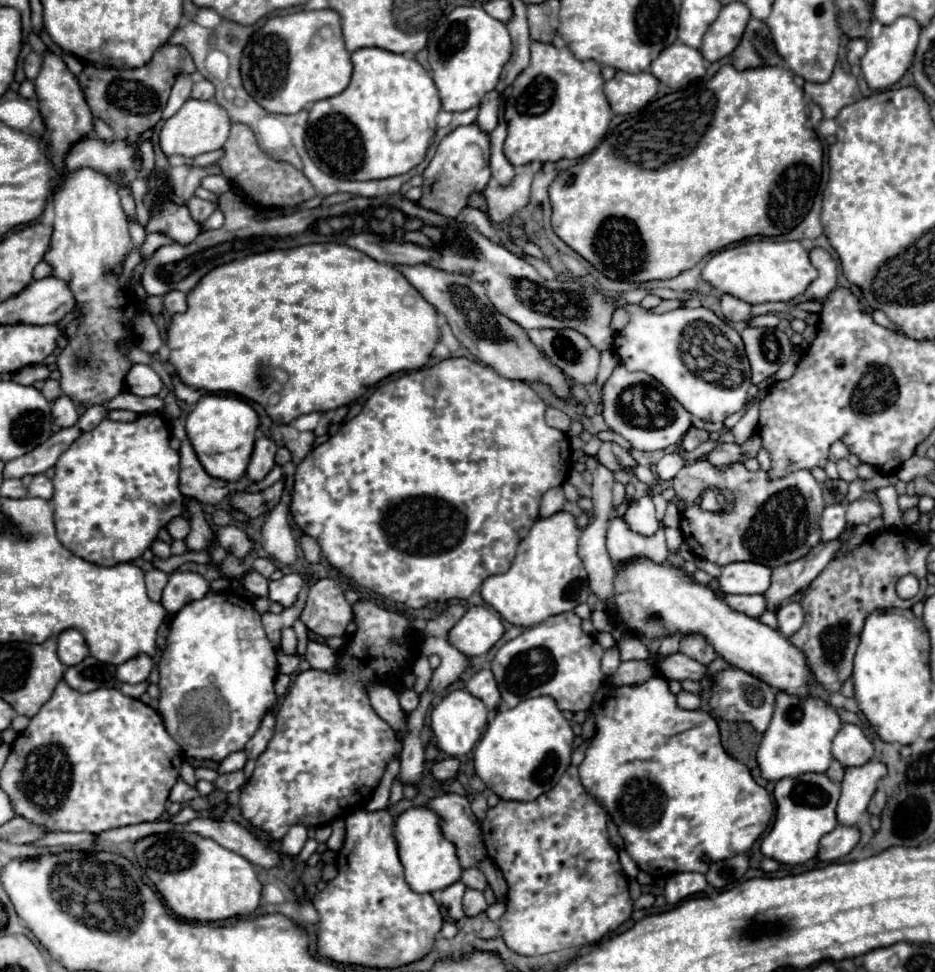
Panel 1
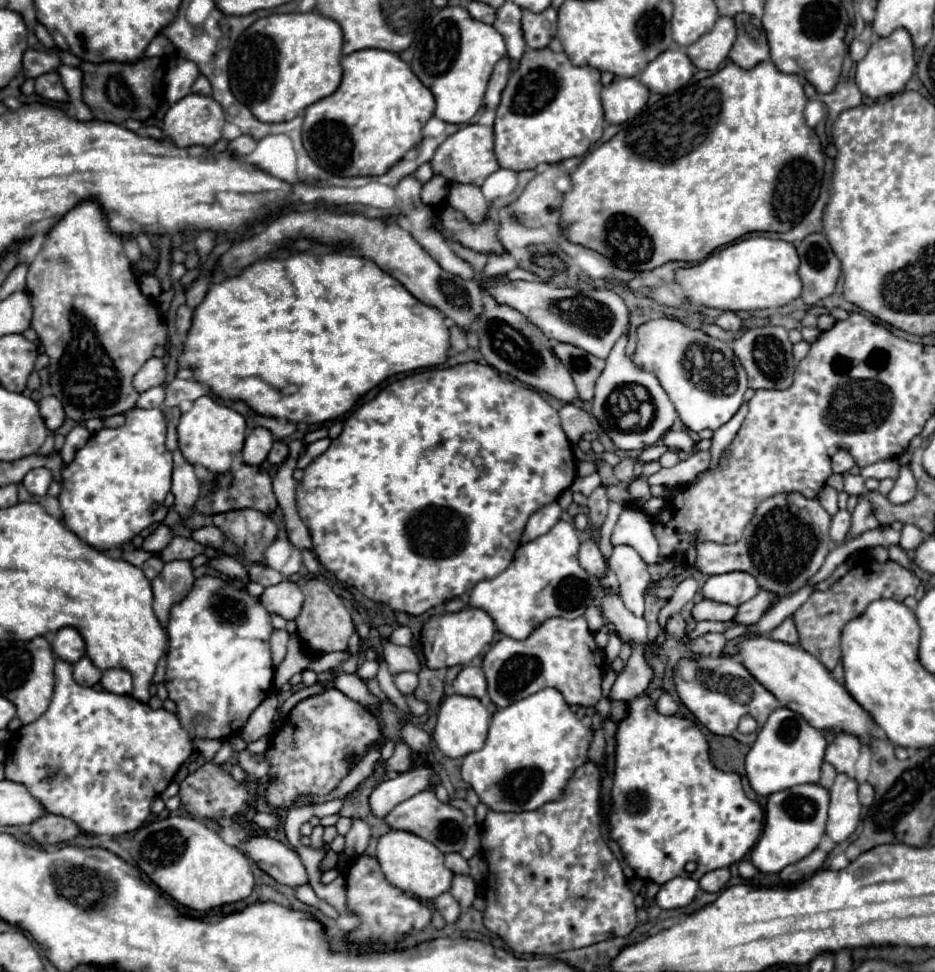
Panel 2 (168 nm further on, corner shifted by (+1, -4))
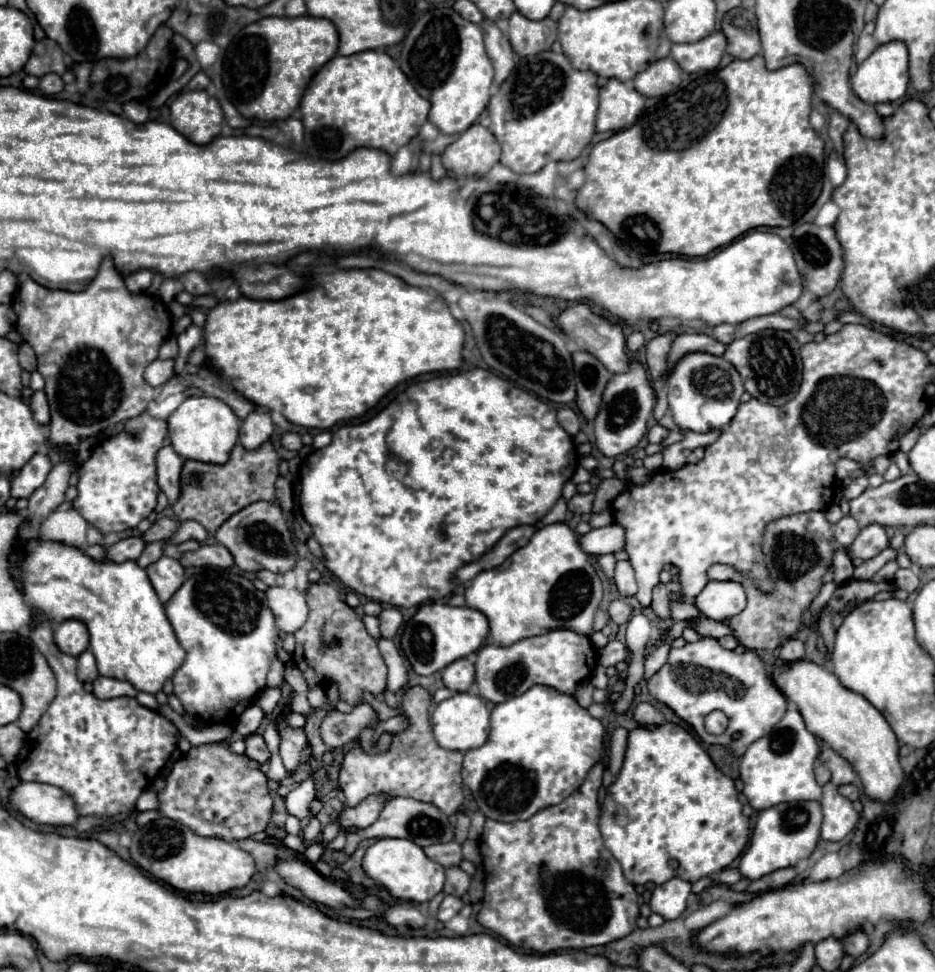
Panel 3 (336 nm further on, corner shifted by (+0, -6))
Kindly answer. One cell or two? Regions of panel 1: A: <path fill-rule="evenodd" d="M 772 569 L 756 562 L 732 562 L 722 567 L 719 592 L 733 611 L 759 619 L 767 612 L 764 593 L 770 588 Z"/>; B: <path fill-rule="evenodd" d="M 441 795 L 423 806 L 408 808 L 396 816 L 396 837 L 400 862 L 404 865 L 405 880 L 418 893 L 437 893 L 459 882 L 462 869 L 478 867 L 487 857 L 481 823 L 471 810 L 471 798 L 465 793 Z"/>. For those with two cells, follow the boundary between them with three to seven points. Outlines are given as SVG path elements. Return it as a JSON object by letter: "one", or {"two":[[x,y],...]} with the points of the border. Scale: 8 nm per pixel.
{"A":{"two":[[763,594],[743,594],[723,595]]},"B":{"two":[[424,805],[429,807],[439,817],[441,831],[455,846],[457,858],[463,868]]}}

